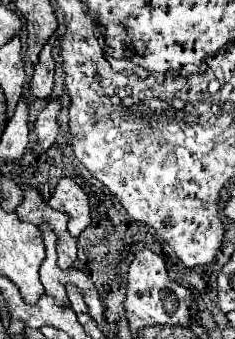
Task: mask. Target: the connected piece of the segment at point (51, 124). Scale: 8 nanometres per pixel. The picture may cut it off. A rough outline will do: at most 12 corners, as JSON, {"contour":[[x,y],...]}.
{"contour":[[59,99],[49,101],[35,121],[35,153],[47,151],[59,133]]}

